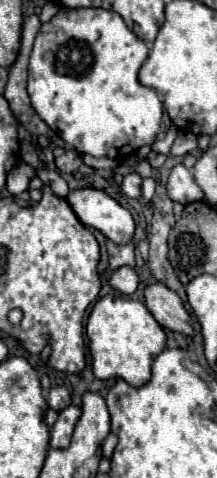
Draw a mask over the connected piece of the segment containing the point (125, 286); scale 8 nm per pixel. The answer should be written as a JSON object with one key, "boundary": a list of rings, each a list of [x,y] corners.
{"boundary":[[[119,267],[111,275],[111,287],[121,291],[123,295],[133,295],[137,285],[139,285],[139,277],[137,277],[137,273],[131,267]]]}

